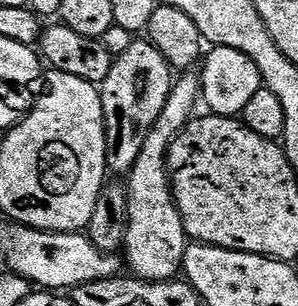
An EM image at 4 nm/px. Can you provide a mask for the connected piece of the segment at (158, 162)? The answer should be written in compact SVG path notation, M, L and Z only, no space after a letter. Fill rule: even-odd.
M193 72L182 73L174 81L167 96L167 104L163 104L163 112L159 112L159 120L153 125L151 132L147 132L147 140L143 140L139 160L135 160L127 175L129 227L123 247L123 262L128 269L129 266L133 269L130 270L132 277L141 278L145 282L176 278L182 273L181 265L187 239L181 213L173 195L168 156L171 144L181 135L186 124L193 121L193 109L197 102L199 106L200 98L200 77Z

